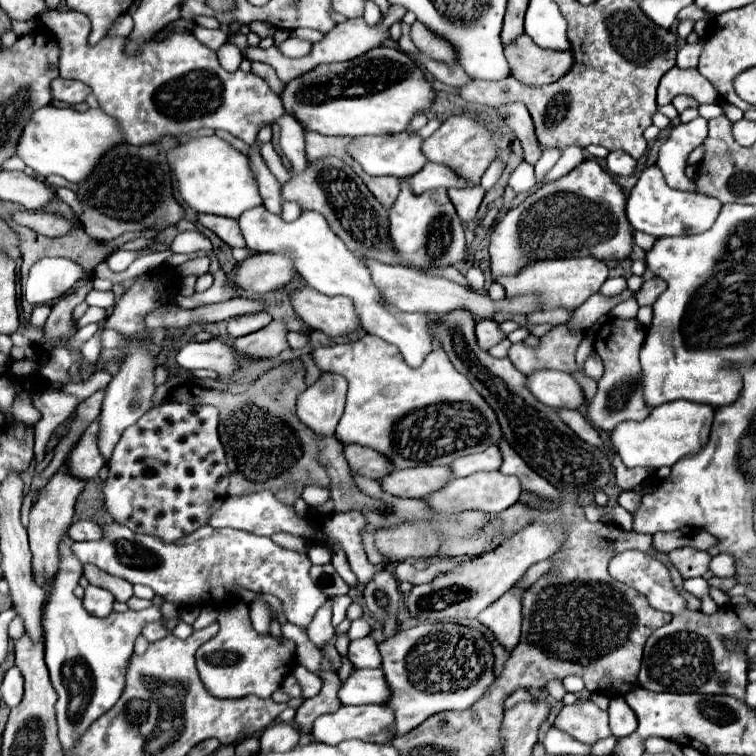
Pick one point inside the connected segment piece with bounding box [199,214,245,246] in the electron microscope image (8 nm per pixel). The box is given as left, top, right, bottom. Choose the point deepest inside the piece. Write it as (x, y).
(227, 229)

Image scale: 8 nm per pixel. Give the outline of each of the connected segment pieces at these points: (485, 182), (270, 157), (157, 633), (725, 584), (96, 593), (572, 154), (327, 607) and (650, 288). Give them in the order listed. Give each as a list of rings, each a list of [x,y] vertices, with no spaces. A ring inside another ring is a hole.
[[[495,160],[495,162],[485,170],[485,174],[483,174],[483,178],[481,178],[481,186],[483,186],[485,190],[489,190],[489,188],[499,180],[501,172],[503,172],[503,162]]]
[[[268,142],[262,144],[260,150],[261,153],[263,153],[262,157],[269,170],[277,176],[277,180],[279,180],[279,182],[285,182],[285,180],[289,178],[289,174],[287,174],[287,170],[285,170],[285,166],[281,164],[281,158],[277,156],[272,143]]]
[[[159,620],[159,622],[151,622],[151,624],[147,624],[147,626],[143,628],[143,636],[145,636],[149,642],[161,640],[161,638],[165,638],[167,634],[169,634],[169,632],[165,630],[163,620]]]
[[[713,576],[708,580],[708,584],[709,586],[723,590],[723,592],[727,592],[727,590],[731,590],[737,584],[737,580],[735,578],[719,578]]]
[[[87,586],[85,588],[85,596],[83,596],[83,606],[89,614],[97,616],[97,618],[107,618],[113,612],[113,594],[109,590],[103,588],[95,588],[95,586]]]
[[[569,146],[563,150],[563,156],[559,158],[559,162],[553,166],[553,170],[545,176],[543,182],[553,182],[565,174],[569,174],[573,168],[577,168],[581,162],[585,162],[585,152],[581,148]]]
[[[327,600],[315,614],[311,626],[307,626],[307,636],[309,640],[317,646],[323,648],[327,642],[333,640],[335,628],[331,624],[331,600]]]
[[[651,278],[651,280],[647,280],[647,282],[641,286],[639,296],[637,296],[639,306],[653,304],[653,302],[655,302],[655,298],[665,290],[665,286],[667,286],[667,284],[665,284],[661,278]]]

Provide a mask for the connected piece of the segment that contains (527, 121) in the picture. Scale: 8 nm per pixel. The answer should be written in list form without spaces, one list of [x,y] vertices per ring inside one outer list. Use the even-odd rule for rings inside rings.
[[[507,102],[497,108],[497,114],[507,124],[507,128],[513,130],[513,134],[519,138],[519,142],[523,146],[525,162],[535,164],[541,156],[541,146],[535,138],[533,120],[531,120],[527,106],[523,106],[521,102]]]

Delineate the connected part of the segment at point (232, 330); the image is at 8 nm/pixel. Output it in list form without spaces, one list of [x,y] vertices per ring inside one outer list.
[[[259,312],[259,314],[247,314],[247,316],[237,316],[237,320],[229,320],[227,324],[227,334],[231,338],[239,338],[251,332],[261,330],[263,326],[267,326],[273,318],[267,312]]]

